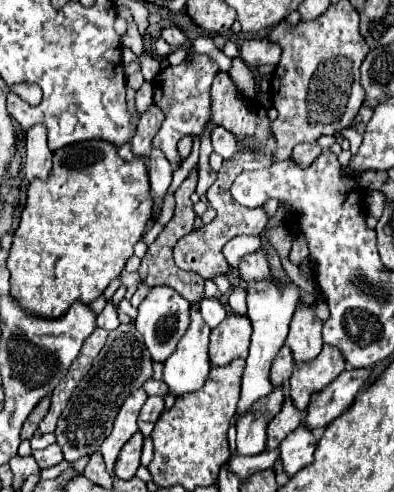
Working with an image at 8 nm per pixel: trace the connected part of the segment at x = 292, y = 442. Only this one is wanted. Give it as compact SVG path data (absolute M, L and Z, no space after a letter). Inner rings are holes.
M299 426L287 438L283 438L279 450L281 450L281 462L285 466L285 472L289 476L293 476L305 464L311 464L315 446L317 446L315 434L309 428L303 428L303 426Z

